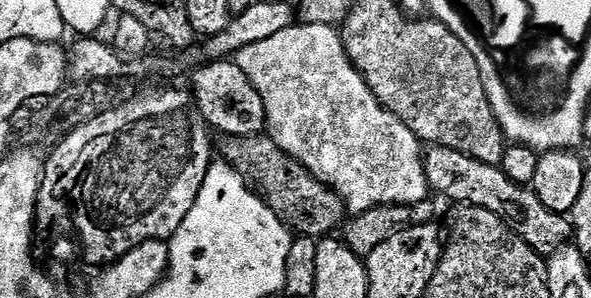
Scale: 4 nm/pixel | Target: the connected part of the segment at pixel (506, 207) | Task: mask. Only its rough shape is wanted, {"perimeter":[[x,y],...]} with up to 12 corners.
{"perimeter":[[430,146],[431,193],[496,214],[540,254],[571,243],[571,221],[497,164]]}

